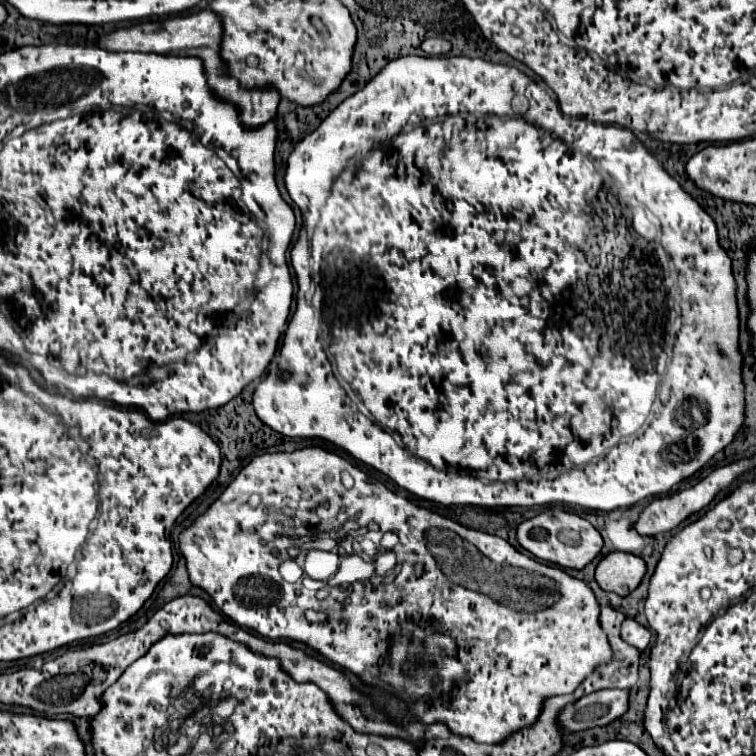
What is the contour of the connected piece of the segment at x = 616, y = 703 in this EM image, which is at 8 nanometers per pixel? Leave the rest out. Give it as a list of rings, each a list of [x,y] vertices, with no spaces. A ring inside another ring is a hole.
[[[598,690],[578,700],[578,704],[562,710],[560,726],[570,732],[608,726],[610,722],[626,714],[628,704],[630,704],[628,690]]]

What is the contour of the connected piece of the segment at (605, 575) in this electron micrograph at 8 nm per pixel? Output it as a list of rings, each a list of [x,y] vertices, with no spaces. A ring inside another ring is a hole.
[[[612,552],[596,568],[596,580],[602,590],[628,596],[646,576],[646,562],[628,552]]]

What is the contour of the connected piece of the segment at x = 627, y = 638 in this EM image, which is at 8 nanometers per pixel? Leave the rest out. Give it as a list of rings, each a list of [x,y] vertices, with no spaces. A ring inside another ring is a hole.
[[[626,618],[622,624],[622,640],[636,646],[638,650],[646,650],[646,646],[652,640],[652,634],[648,628],[644,628],[642,624],[638,624],[632,618]]]

